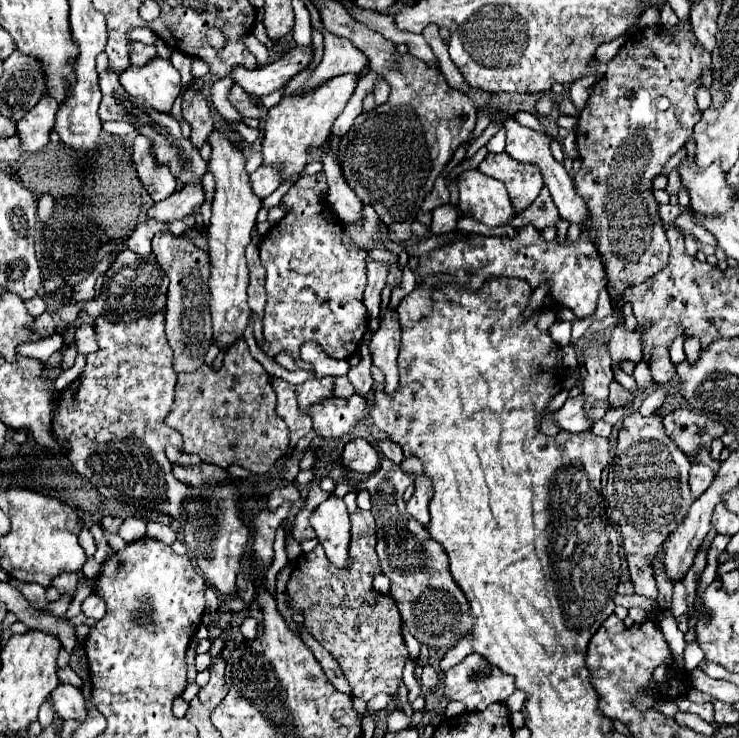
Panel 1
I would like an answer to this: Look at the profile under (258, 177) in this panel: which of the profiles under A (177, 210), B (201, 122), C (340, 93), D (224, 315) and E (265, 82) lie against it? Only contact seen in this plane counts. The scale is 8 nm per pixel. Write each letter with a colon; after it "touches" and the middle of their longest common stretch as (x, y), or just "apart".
A: apart
B: apart
C: touches (279, 167)
D: touches (252, 189)
E: apart

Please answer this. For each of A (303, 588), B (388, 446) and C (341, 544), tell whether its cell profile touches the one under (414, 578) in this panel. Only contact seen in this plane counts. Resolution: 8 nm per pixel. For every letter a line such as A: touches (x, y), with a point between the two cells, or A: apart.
A: touches (376, 541)
B: touches (391, 460)
C: apart

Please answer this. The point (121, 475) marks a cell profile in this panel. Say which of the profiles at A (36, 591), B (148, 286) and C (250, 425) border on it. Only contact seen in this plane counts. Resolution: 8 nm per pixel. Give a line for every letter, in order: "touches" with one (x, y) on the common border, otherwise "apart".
A: apart
B: touches (126, 321)
C: touches (169, 412)

